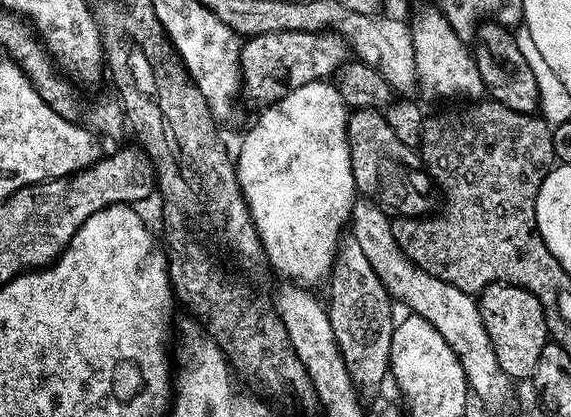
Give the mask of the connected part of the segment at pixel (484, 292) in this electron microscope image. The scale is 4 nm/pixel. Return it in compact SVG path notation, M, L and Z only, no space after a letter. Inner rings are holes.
M495 281L482 288L478 308L480 317L484 317L488 337L492 337L492 345L502 368L511 380L529 380L536 369L536 363L540 361L540 353L544 353L544 345L548 342L546 314L538 298L523 287L511 287L509 283Z

